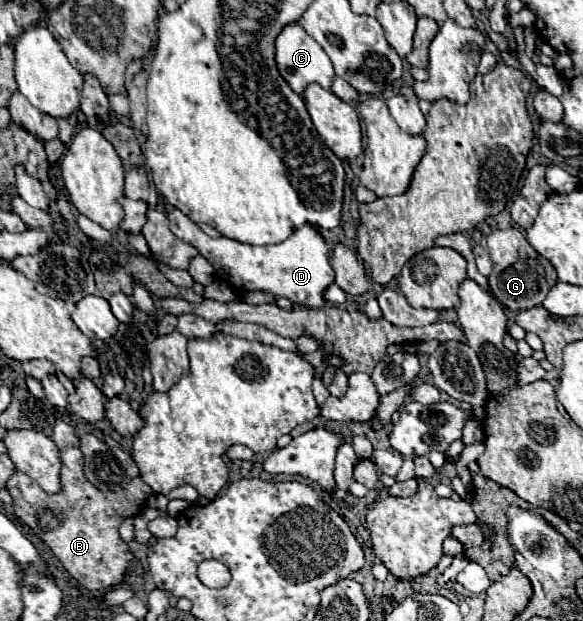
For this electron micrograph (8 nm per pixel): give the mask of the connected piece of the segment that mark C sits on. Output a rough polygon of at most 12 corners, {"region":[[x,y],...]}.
{"region":[[290,24],[276,38],[276,66],[296,94],[334,78],[322,46]]}

